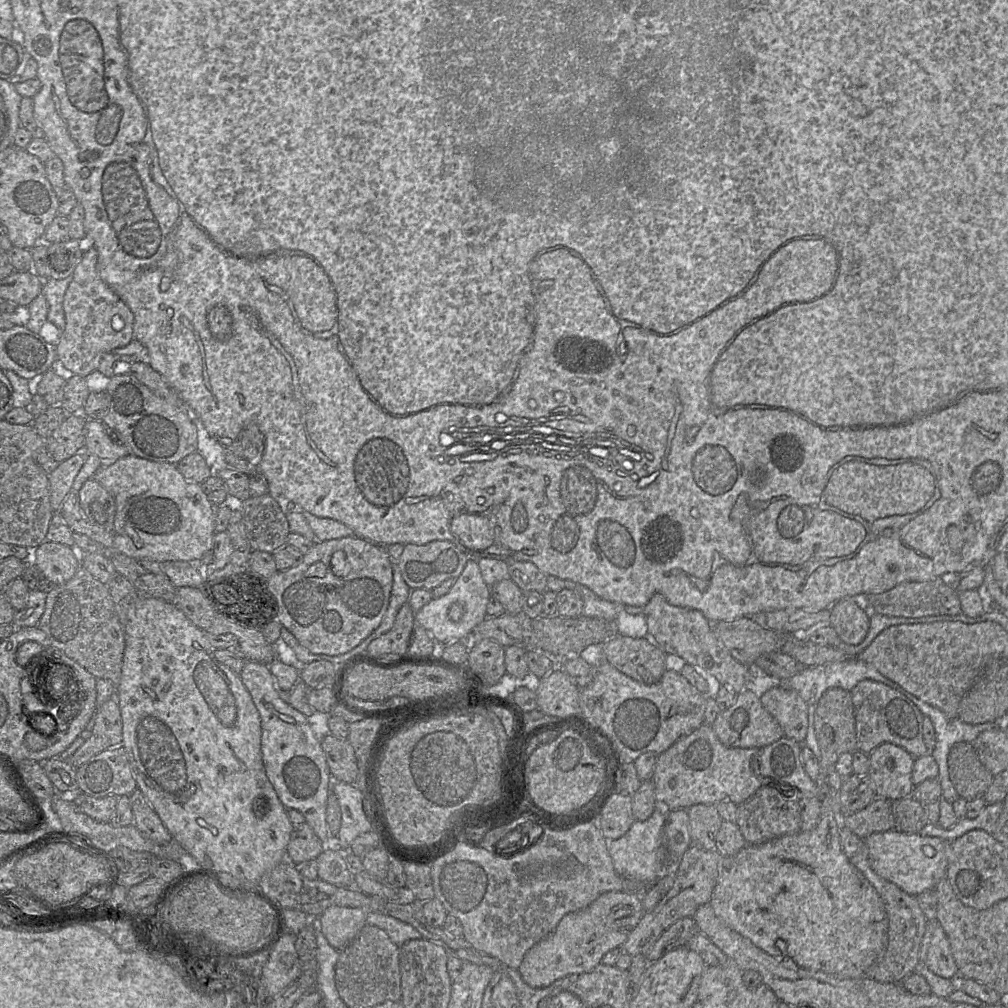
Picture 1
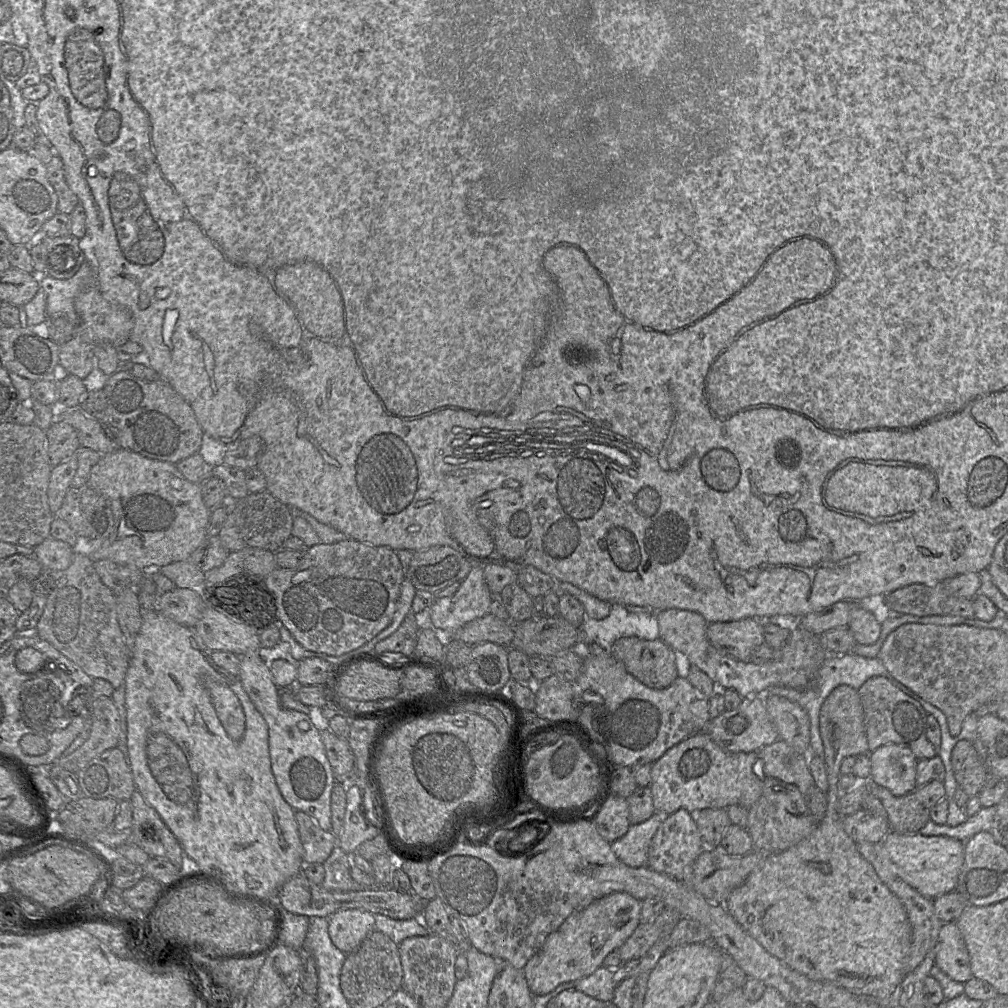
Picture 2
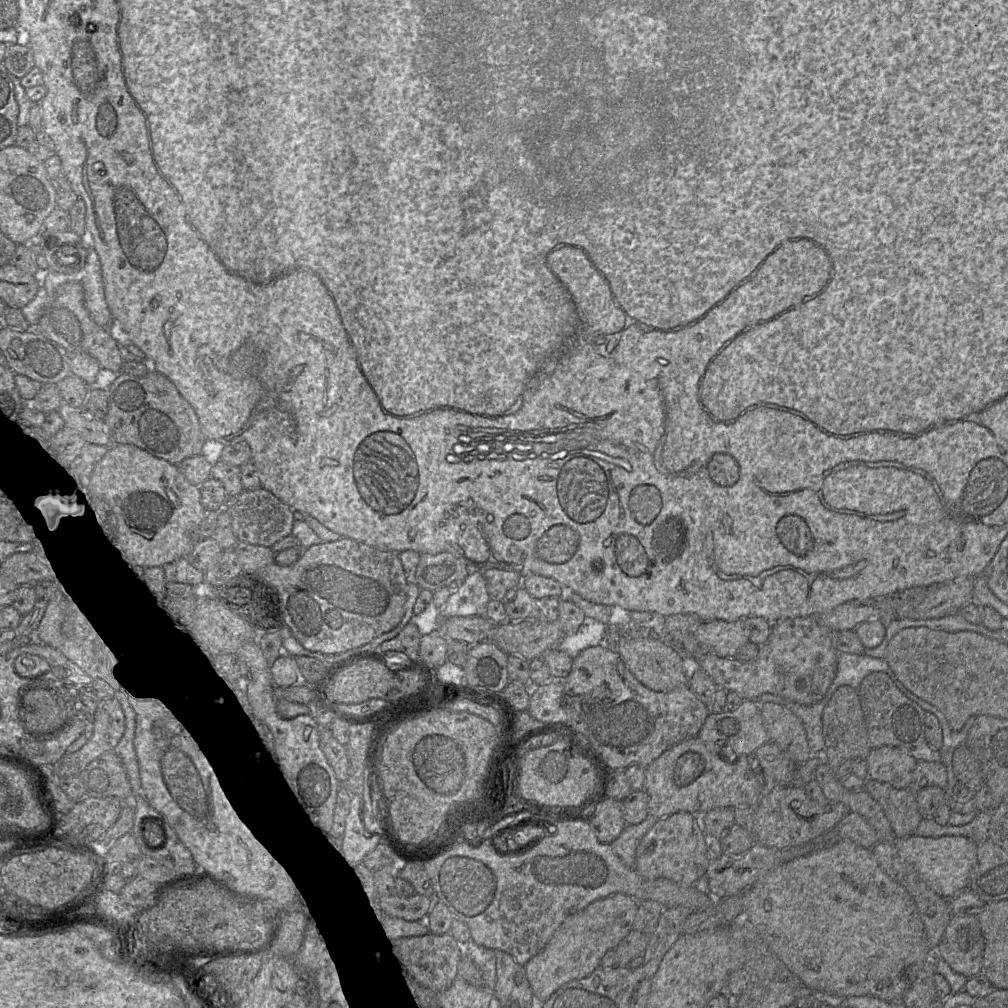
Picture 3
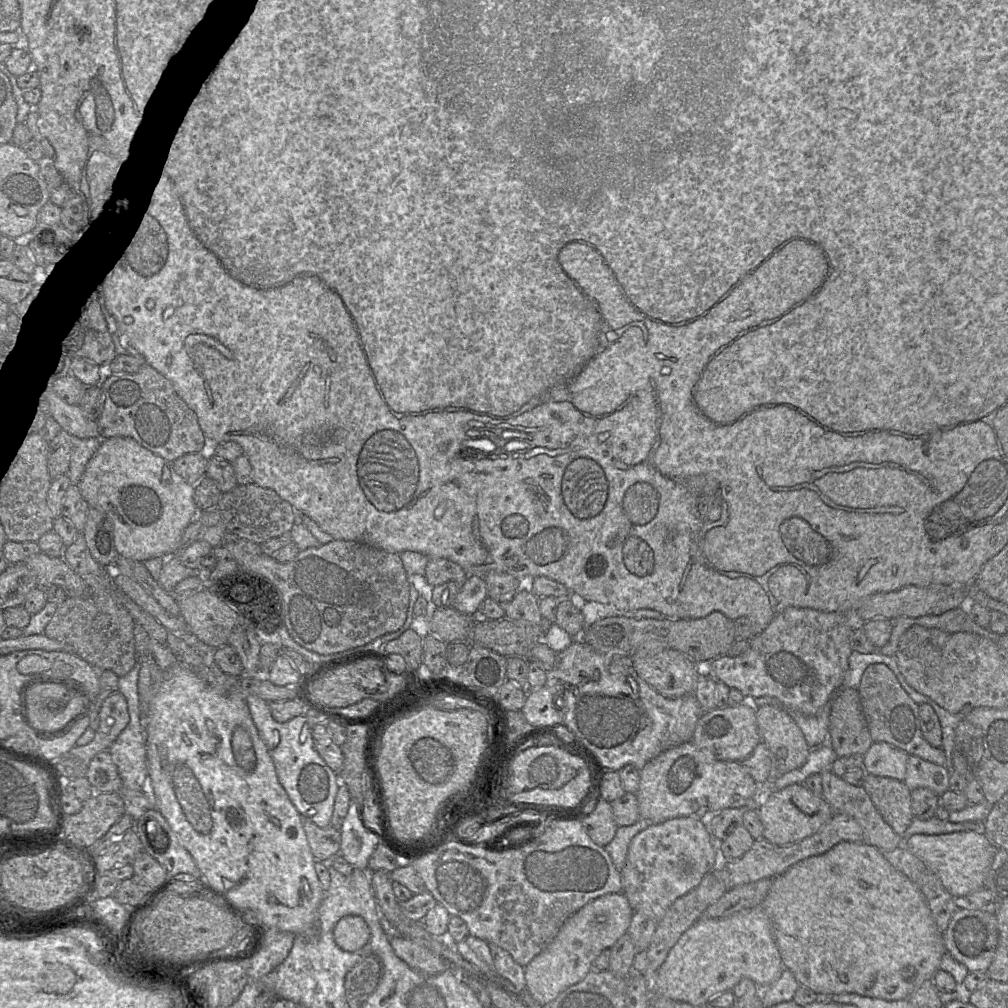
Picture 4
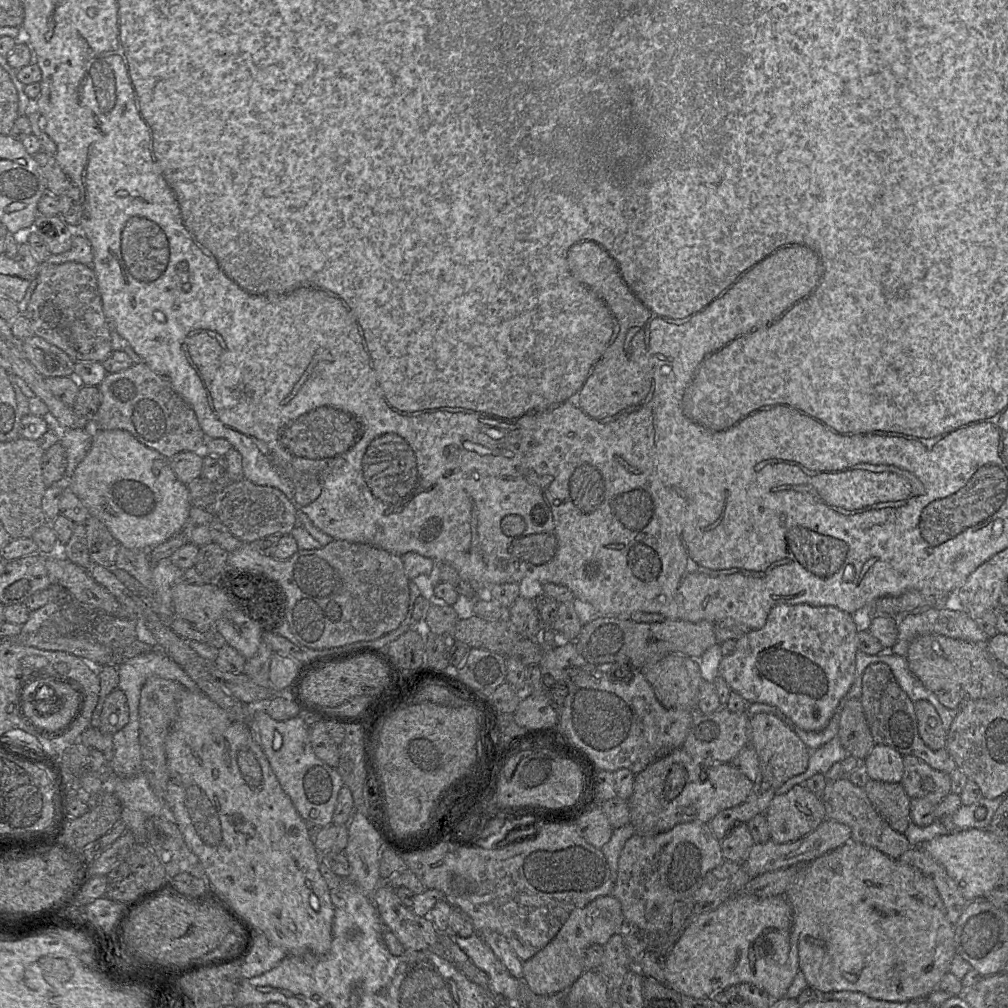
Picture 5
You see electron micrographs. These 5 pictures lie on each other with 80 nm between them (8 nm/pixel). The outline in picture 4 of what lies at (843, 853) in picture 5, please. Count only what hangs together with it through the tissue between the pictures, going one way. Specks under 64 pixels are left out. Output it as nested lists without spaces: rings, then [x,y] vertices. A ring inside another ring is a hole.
[[[843,841],[821,855],[794,864],[772,880],[760,908],[771,920],[785,969],[817,995],[856,993],[888,1001],[904,1000],[939,970],[946,954],[943,934],[938,931],[925,898],[876,847]]]

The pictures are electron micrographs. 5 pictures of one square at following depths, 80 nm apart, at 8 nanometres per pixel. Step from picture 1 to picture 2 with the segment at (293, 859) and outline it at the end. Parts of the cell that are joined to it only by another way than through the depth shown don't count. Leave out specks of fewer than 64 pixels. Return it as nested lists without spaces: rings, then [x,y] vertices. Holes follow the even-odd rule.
[[[295,811],[300,840],[303,846],[305,864],[323,864],[337,845],[332,831],[323,830],[319,824],[302,811]]]

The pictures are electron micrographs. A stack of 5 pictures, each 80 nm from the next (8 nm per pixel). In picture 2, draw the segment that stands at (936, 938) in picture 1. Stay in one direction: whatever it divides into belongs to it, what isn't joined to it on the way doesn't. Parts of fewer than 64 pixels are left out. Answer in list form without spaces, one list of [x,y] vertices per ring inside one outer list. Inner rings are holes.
[[[954,921],[941,926],[933,951],[934,964],[951,979],[964,984],[973,977],[968,950]]]

